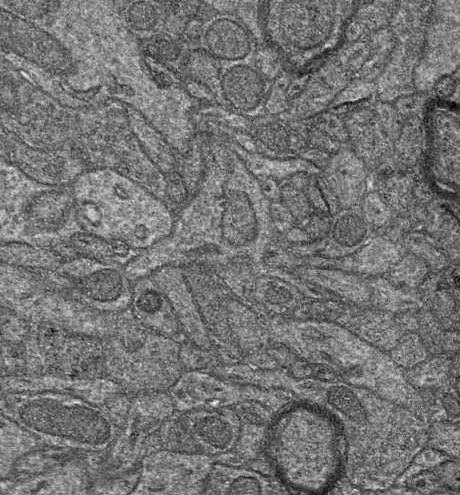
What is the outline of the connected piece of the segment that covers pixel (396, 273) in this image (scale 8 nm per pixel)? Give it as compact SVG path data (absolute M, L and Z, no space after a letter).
M403 252L400 261L390 269L386 276L396 287L418 289L429 273L430 268L422 258L410 252Z

